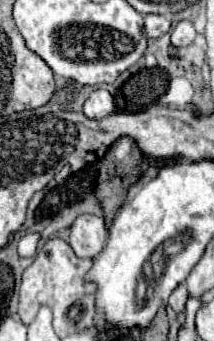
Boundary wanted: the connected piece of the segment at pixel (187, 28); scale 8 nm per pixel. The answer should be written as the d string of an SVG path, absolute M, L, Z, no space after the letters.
M181 20L181 22L175 24L175 28L171 32L171 42L173 42L173 46L179 48L179 46L191 44L195 40L195 36L197 36L197 32L193 28L193 22L191 20Z

